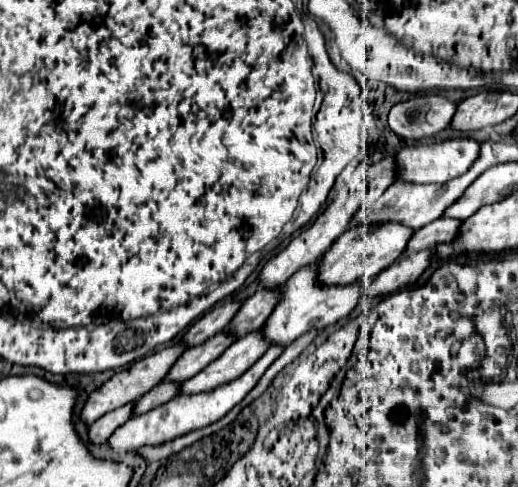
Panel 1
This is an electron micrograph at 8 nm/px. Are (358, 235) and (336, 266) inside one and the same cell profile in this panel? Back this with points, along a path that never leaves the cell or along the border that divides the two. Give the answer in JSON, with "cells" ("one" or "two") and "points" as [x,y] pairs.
{"cells":"one","points":[[348,238],[345,261]]}

